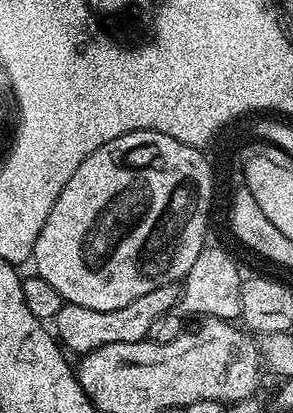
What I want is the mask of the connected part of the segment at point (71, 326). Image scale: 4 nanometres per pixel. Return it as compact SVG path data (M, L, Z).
M179 285L163 286L154 288L154 292L146 292L146 296L138 296L134 304L126 304L126 308L114 308L114 312L94 312L94 308L82 308L81 306L64 305L54 319L54 333L63 349L71 352L73 350L76 356L89 354L92 350L102 348L106 344L130 344L131 342L142 342L149 337L148 334L156 326L156 321L163 314L172 314L175 311L176 303L180 301L182 293Z

